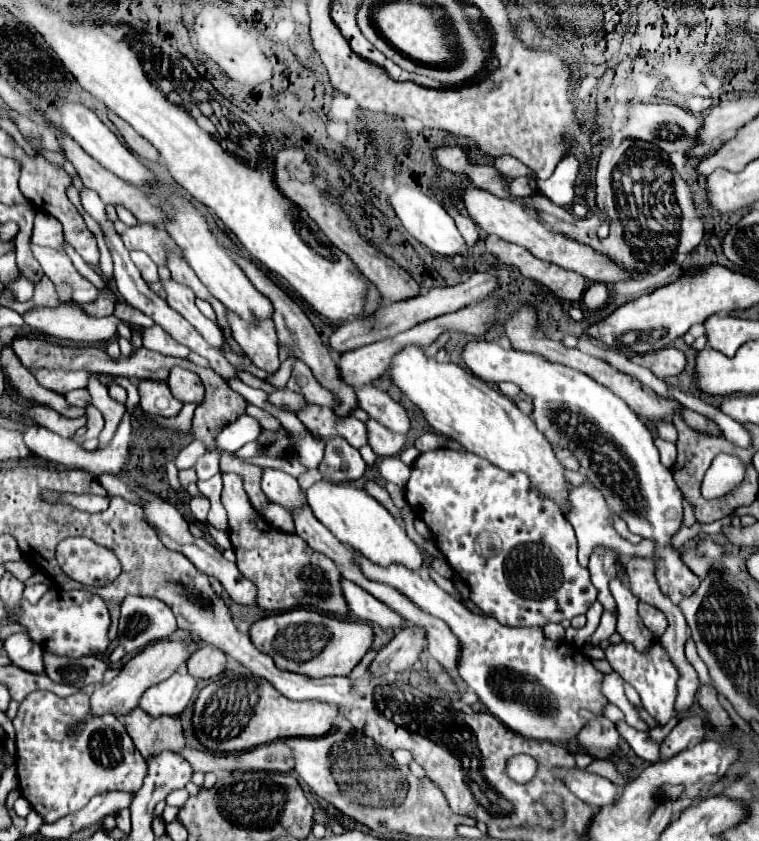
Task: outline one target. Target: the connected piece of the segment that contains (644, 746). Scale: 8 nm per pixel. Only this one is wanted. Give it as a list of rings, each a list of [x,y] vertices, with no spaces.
[[[625,721],[617,723],[617,731],[621,737],[627,739],[627,743],[631,745],[631,749],[645,761],[657,763],[659,761],[659,745],[649,737],[649,733],[637,731],[633,727],[629,727]]]

